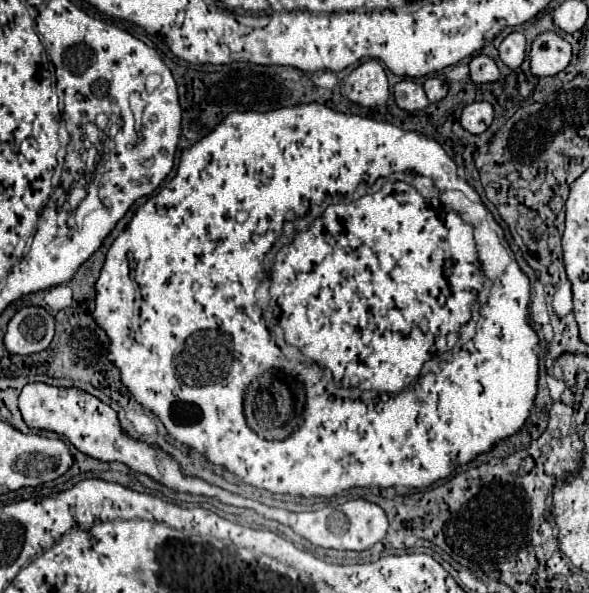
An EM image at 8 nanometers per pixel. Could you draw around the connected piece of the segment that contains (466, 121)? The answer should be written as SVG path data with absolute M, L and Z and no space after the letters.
M477 101L467 105L461 115L461 125L473 135L487 131L491 121L493 121L493 107L487 101Z

